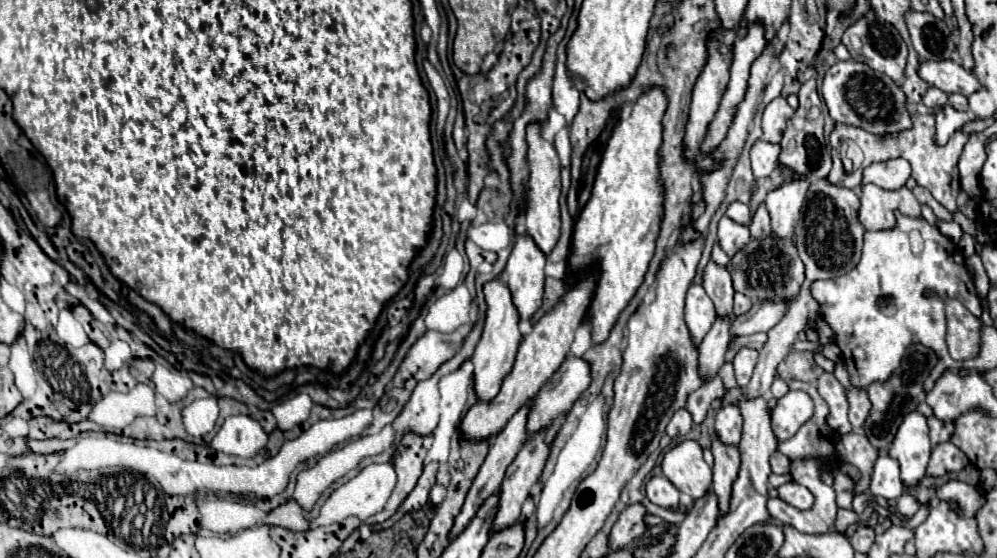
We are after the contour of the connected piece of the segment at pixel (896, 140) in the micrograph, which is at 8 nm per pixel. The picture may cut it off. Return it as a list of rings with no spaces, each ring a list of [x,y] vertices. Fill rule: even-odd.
[[[912,113],[912,121],[914,121],[914,127],[908,129],[908,131],[902,131],[898,135],[888,135],[884,139],[878,139],[874,137],[872,133],[868,131],[862,131],[862,129],[856,129],[856,127],[846,127],[846,125],[836,125],[832,135],[830,135],[830,147],[832,147],[832,171],[828,175],[830,183],[834,185],[840,185],[840,187],[850,187],[850,189],[856,189],[860,187],[860,181],[862,181],[862,169],[868,167],[870,163],[878,163],[878,161],[890,161],[890,159],[906,159],[910,165],[912,165],[912,179],[916,179],[916,183],[924,189],[928,189],[932,193],[932,197],[942,205],[946,207],[950,213],[956,213],[958,211],[958,205],[956,205],[956,195],[958,195],[958,189],[960,189],[960,177],[958,177],[958,157],[962,153],[962,147],[966,145],[968,141],[968,135],[964,135],[962,131],[956,131],[950,141],[944,145],[944,147],[936,147],[934,145],[934,115],[916,115]],[[842,139],[852,139],[856,141],[860,147],[862,147],[862,153],[864,153],[864,165],[846,175],[844,169],[842,169],[842,163],[840,163],[840,157],[836,153],[836,147],[840,145]]]

